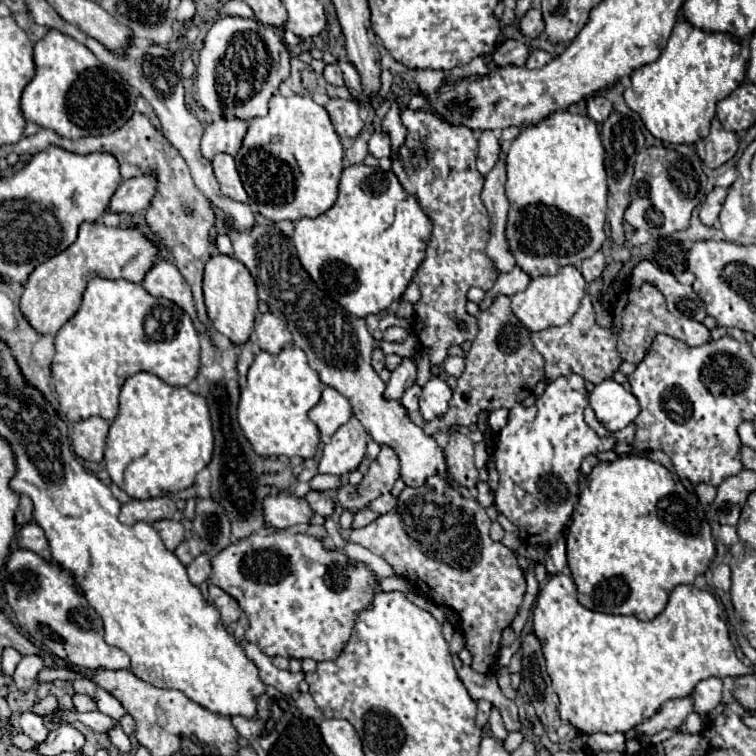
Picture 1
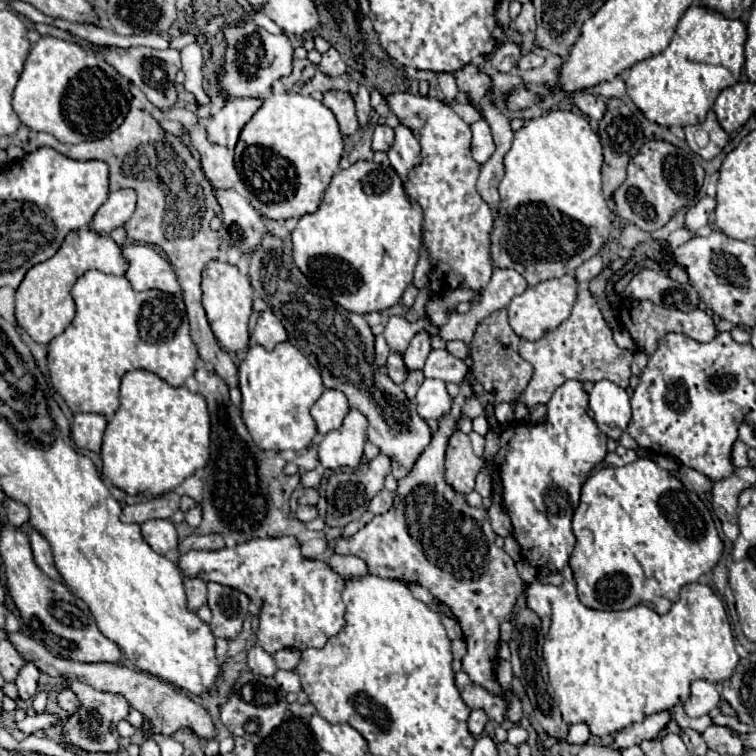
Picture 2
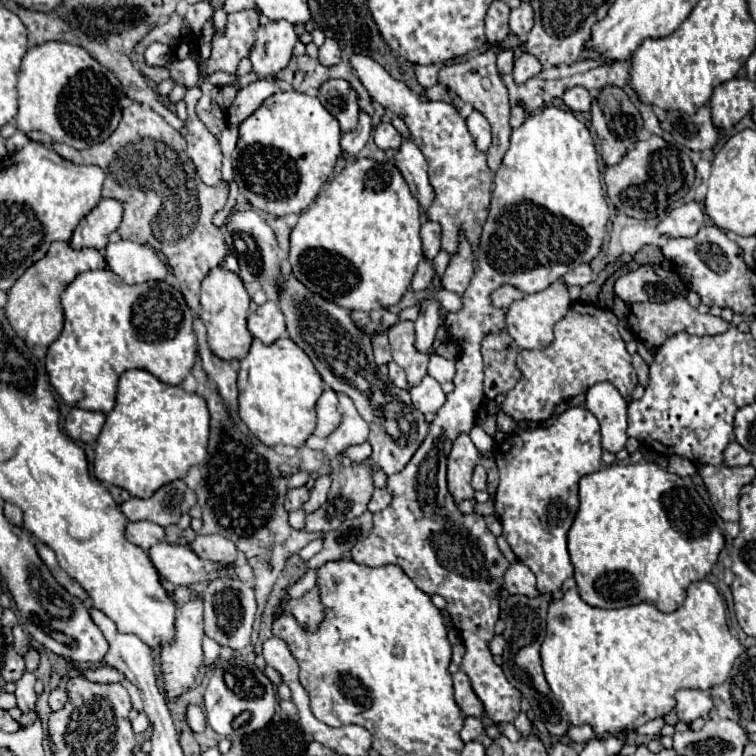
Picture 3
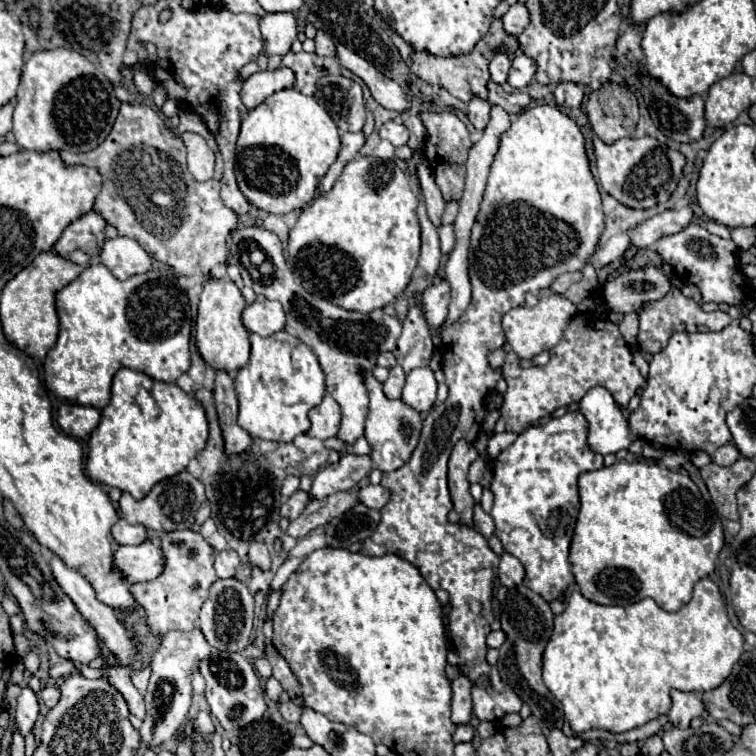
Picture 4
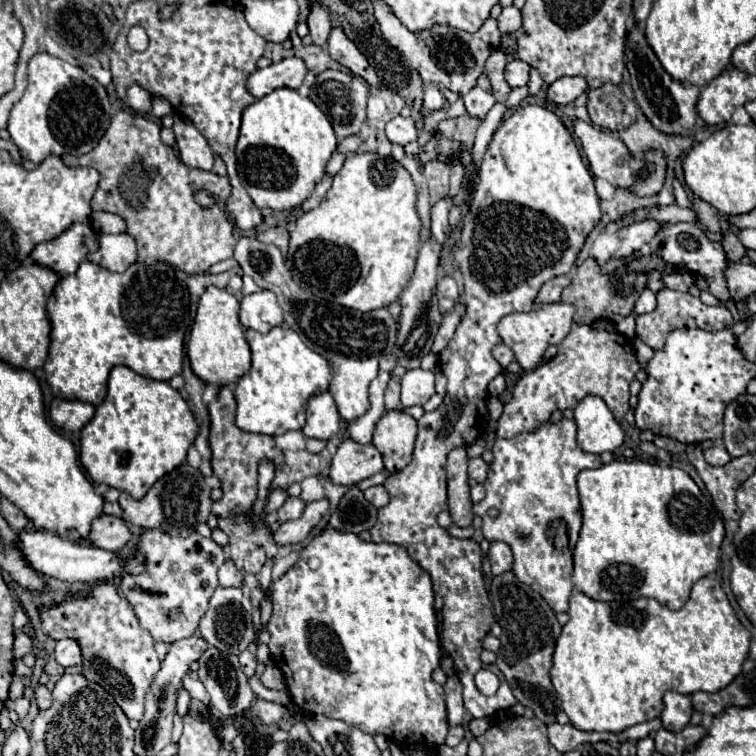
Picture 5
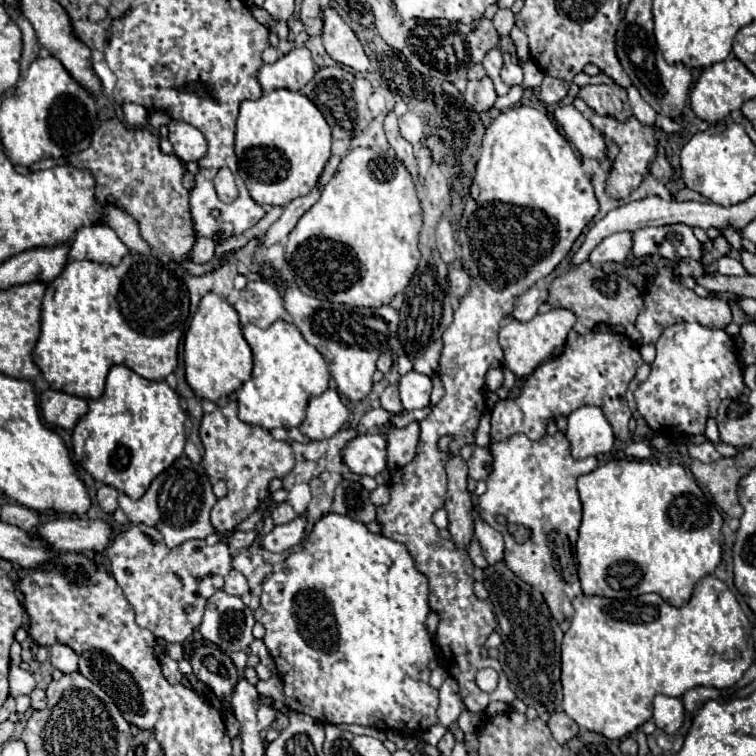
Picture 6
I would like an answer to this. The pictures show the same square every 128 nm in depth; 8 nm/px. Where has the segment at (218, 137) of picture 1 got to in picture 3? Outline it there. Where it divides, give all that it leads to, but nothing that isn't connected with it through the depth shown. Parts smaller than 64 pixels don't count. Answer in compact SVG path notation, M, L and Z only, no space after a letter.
M256 80L244 88L238 90L238 96L234 98L232 106L228 108L228 126L240 126L248 116L254 114L254 110L260 108L260 104L278 92L278 86L274 80Z

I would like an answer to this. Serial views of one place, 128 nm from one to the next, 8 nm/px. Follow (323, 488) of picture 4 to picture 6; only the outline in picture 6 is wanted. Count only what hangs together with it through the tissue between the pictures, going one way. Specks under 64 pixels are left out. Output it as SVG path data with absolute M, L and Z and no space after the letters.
M354 436L344 446L342 460L354 474L376 476L386 468L384 436Z

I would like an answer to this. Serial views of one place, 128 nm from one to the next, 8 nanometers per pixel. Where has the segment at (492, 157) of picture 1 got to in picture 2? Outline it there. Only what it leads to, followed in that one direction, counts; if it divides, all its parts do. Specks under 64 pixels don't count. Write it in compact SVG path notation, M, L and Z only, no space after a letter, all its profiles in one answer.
M480 120L476 124L472 124L472 156L478 164L484 164L492 154L494 154L494 140L492 140L492 132L486 120Z

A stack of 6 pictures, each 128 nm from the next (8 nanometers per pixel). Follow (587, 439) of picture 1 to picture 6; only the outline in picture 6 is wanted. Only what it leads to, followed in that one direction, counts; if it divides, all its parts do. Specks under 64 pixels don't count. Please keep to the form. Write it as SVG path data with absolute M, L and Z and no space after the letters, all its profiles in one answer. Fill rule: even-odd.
M562 430L552 436L546 434L536 442L524 434L514 434L508 440L492 442L490 454L494 462L492 472L486 478L488 490L476 498L474 512L482 522L490 524L504 536L504 562L508 568L520 580L542 592L552 616L556 616L558 622L566 618L570 620L574 616L570 600L582 592L576 562L572 558L572 548L576 544L582 520L576 480L578 476L592 472L598 466L598 460L594 456L574 460L570 454L570 440ZM496 514L504 514L510 522L530 528L532 536L528 544L516 544L506 528L494 520Z

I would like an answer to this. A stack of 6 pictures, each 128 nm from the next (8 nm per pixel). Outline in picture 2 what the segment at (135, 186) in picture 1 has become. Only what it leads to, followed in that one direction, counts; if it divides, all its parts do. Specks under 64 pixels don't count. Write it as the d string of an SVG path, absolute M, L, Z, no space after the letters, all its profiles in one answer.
M120 188L108 196L92 220L92 228L100 234L110 234L114 228L124 226L136 210L136 192Z

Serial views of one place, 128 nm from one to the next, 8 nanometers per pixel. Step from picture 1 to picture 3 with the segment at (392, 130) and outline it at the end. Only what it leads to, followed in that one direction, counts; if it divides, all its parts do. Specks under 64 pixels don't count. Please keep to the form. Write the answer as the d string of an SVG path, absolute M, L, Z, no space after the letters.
M404 138L400 148L396 150L394 162L408 182L414 198L420 202L422 208L428 208L432 202L432 188L428 184L428 164L422 150L410 138Z

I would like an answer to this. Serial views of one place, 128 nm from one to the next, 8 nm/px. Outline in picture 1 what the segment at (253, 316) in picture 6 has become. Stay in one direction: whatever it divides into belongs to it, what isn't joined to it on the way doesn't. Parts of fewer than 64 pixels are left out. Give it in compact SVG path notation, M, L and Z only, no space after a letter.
M272 312L258 314L256 336L258 336L260 348L270 354L278 354L284 346L288 346L292 342L292 334L286 328L286 322L282 318L274 316Z

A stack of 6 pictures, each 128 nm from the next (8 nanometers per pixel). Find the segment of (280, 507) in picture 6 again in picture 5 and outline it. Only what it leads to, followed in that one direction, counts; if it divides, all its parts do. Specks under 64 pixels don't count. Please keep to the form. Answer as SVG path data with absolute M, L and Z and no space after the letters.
M288 498L284 502L284 506L278 510L278 520L280 522L288 522L288 520L296 520L302 512L304 512L304 502L300 498Z

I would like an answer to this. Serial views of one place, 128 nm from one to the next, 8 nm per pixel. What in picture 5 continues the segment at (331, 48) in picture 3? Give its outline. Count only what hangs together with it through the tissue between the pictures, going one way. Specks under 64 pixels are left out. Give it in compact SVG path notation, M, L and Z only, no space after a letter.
M310 10L308 28L310 28L310 36L316 46L328 44L328 36L332 32L332 26L330 26L330 16L326 10Z

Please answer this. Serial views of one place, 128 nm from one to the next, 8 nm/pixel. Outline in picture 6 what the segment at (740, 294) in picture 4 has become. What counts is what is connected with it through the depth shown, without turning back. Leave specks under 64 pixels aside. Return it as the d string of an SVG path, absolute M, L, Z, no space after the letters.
M672 224L660 228L642 228L634 232L634 256L660 254L670 260L692 258L696 262L704 256L704 246L686 224Z

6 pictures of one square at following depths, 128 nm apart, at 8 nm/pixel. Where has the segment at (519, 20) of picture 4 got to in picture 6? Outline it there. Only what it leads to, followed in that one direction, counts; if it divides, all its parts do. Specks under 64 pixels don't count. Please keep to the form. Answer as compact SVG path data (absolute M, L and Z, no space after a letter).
M500 8L500 10L496 12L496 16L492 18L492 22L494 22L498 34L500 34L500 36L506 36L506 34L510 34L510 30L514 28L514 12L512 12L510 8Z

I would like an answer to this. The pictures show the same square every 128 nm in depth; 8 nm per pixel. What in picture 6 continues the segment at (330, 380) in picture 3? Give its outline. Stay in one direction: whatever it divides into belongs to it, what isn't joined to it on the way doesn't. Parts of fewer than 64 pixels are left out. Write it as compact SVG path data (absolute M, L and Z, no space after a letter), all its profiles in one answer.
M410 422L404 428L390 426L386 430L386 444L388 444L388 468L400 468L414 460L416 444L418 444L418 422Z

